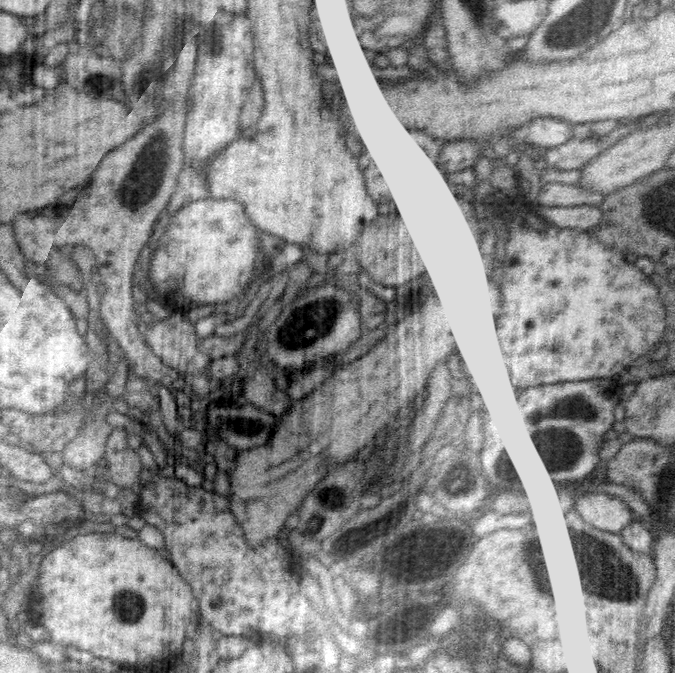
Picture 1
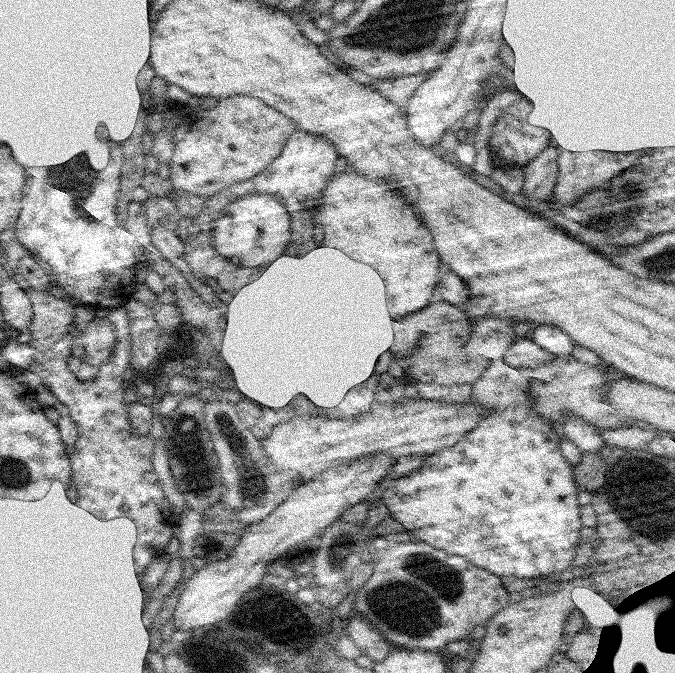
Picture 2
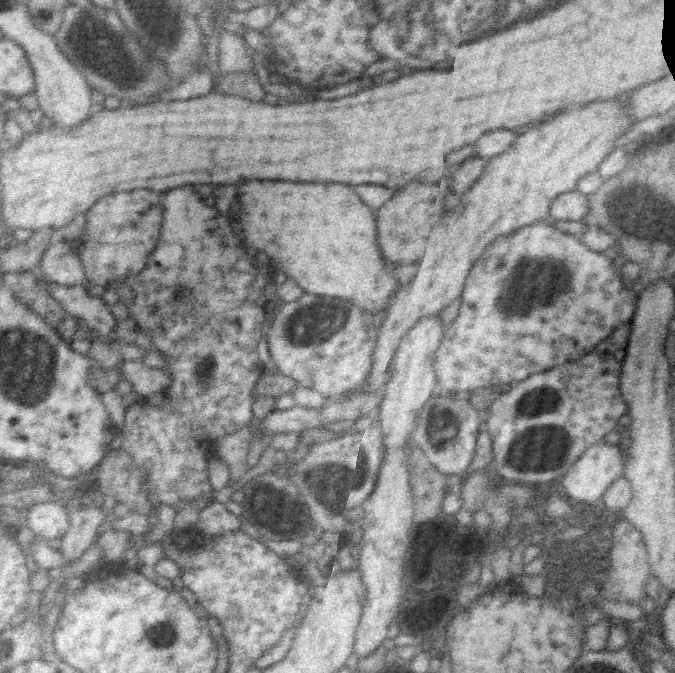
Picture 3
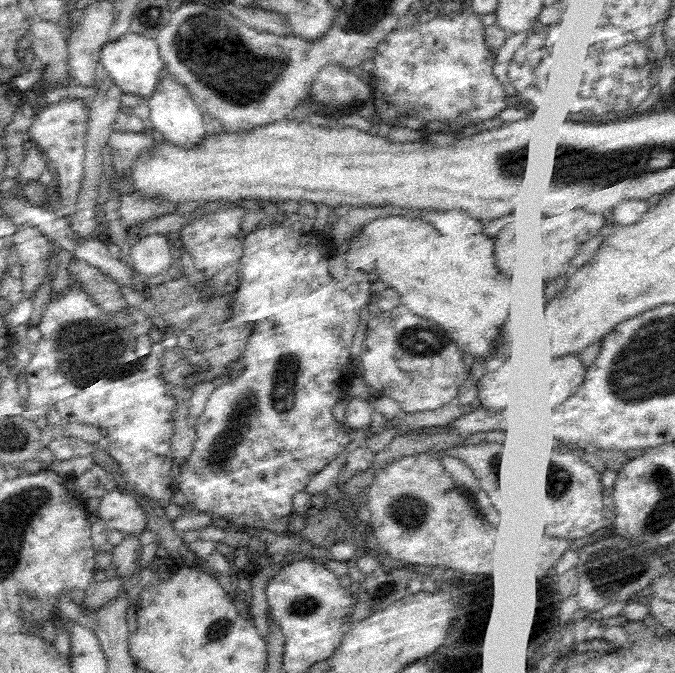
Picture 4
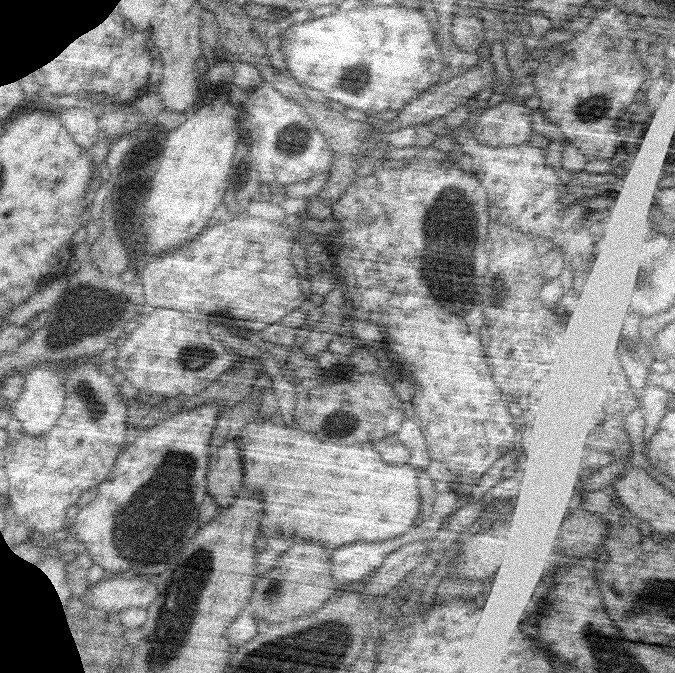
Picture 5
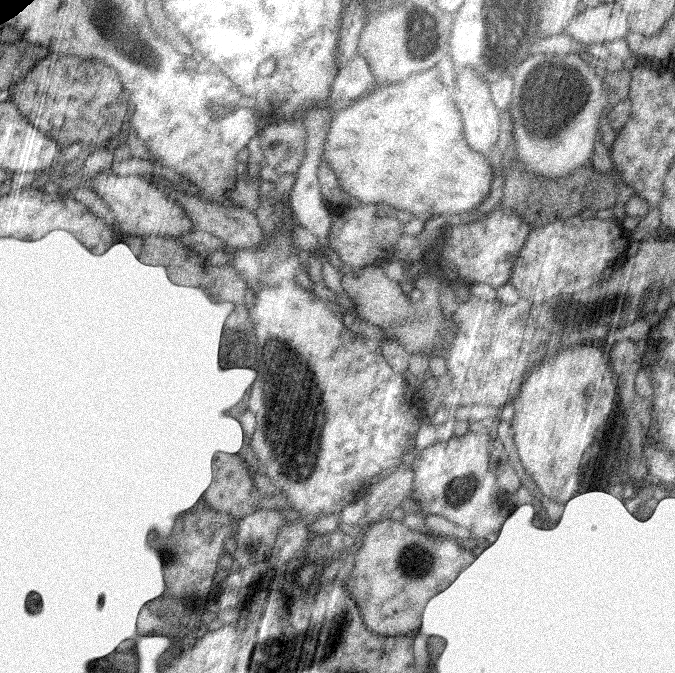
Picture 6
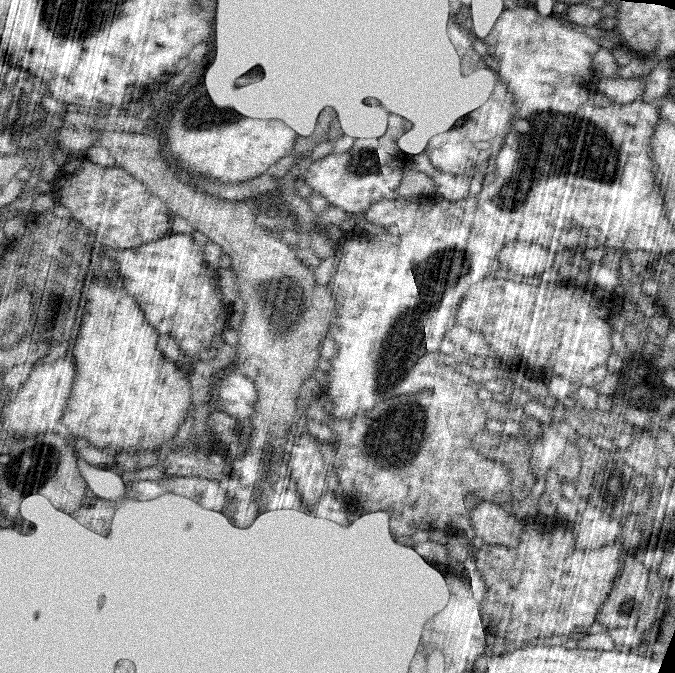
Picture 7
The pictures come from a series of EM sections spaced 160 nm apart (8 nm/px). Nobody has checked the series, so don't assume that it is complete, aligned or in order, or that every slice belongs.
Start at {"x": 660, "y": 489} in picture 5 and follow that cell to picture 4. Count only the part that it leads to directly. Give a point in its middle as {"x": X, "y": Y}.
{"x": 172, "y": 110}

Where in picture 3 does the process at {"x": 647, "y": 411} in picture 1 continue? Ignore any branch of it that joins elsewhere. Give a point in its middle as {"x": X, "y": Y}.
{"x": 647, "y": 385}

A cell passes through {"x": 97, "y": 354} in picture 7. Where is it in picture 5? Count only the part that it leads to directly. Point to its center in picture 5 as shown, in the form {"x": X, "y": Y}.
{"x": 330, "y": 494}

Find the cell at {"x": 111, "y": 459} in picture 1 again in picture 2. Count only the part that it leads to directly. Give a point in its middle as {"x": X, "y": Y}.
{"x": 99, "y": 341}

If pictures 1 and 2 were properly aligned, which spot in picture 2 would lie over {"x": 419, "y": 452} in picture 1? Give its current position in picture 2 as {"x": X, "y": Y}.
{"x": 321, "y": 529}

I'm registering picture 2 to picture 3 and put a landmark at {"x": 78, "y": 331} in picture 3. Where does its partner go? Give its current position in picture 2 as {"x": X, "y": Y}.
{"x": 141, "y": 184}

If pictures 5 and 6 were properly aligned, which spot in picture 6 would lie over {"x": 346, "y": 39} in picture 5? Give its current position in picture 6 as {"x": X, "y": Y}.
{"x": 417, "y": 603}

